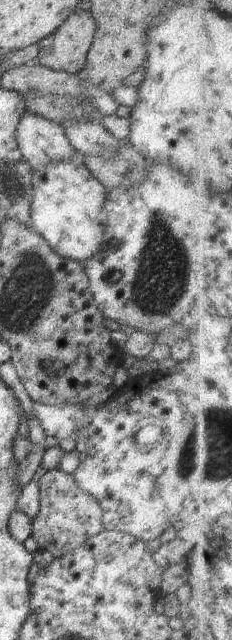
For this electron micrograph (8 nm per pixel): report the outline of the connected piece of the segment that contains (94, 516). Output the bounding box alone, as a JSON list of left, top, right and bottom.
[32,469,104,557]

